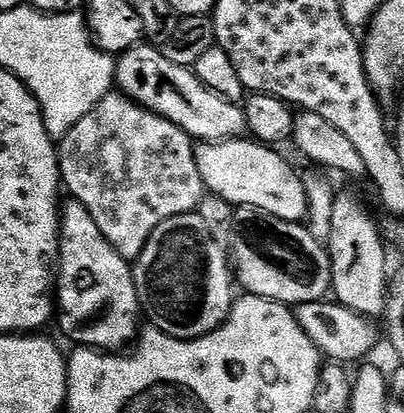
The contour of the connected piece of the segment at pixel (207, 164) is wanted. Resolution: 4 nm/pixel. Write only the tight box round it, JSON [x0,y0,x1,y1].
[194,139,309,222]

